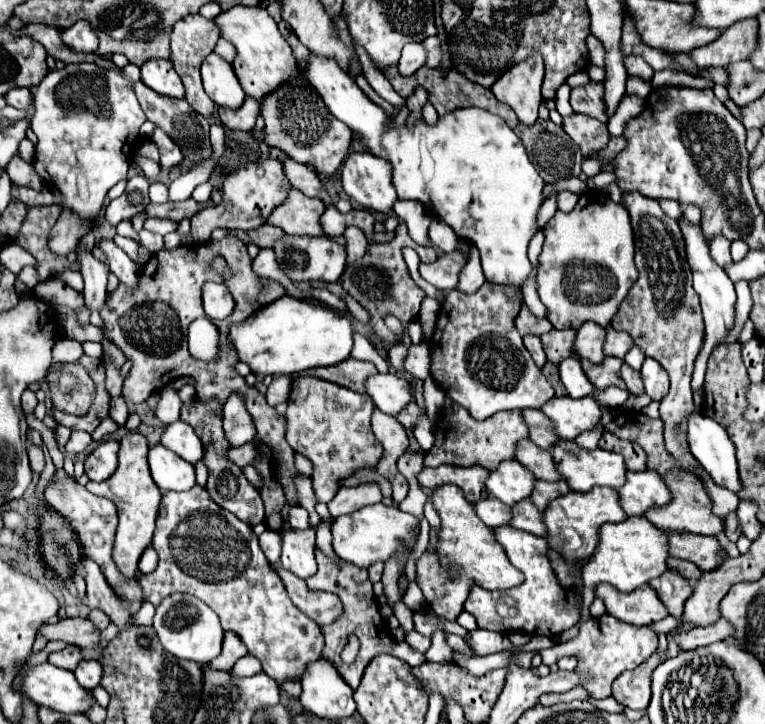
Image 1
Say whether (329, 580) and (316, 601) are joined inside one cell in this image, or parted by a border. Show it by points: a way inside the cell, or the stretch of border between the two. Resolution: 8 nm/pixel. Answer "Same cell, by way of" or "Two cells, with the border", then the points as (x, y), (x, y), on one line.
Two cells, with the border (306, 581), (308, 588), (312, 590), (328, 591), (336, 594), (343, 606), (342, 615), (335, 622), (321, 627)

